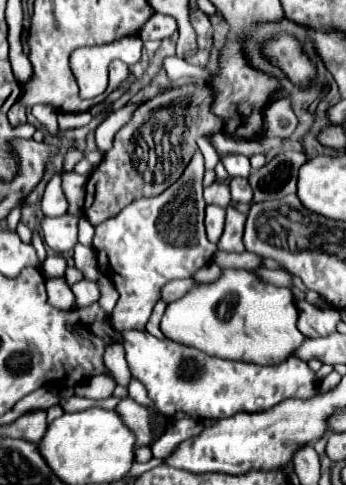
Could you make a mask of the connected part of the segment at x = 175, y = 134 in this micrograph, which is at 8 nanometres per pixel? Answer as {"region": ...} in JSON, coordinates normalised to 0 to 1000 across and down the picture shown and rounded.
{"region":[[[543,171],[428,204],[382,233],[376,249],[329,278],[324,307],[306,311],[295,336],[249,373],[237,435],[266,468],[341,443],[393,410],[462,402],[532,357],[555,315],[572,311],[566,287],[647,266],[647,249],[607,229],[613,208],[618,188],[607,175]]]}

